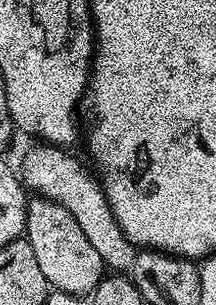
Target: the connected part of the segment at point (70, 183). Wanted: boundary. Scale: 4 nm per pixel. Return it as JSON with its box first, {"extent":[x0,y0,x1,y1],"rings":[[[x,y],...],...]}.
{"extent":[19,142,136,272],"rings":[[[39,142],[23,156],[19,177],[24,187],[34,195],[43,196],[65,206],[77,224],[86,230],[86,237],[101,254],[104,265],[115,272],[127,272],[133,264],[136,247],[112,216],[112,208],[104,196],[103,187],[92,174],[87,174],[80,162],[60,145]]]}

